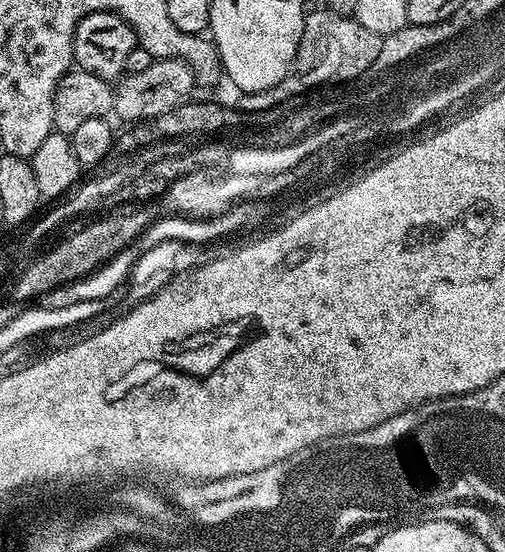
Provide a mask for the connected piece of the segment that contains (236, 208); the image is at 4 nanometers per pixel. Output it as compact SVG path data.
M241 201L235 204L231 209L221 214L219 217L206 218L204 220L195 220L186 216L167 216L148 226L144 232L130 242L125 249L113 252L104 265L95 269L89 277L83 277L80 281L72 281L68 285L60 285L54 291L46 291L46 295L38 298L39 308L57 309L58 307L70 307L74 303L82 303L90 299L99 297L111 298L112 292L120 284L129 280L133 267L138 263L138 259L146 251L158 247L164 241L183 241L185 243L216 243L224 238L227 233L237 233L239 229L248 229L252 227L255 221L260 221L266 215L266 209L263 204L257 201Z

